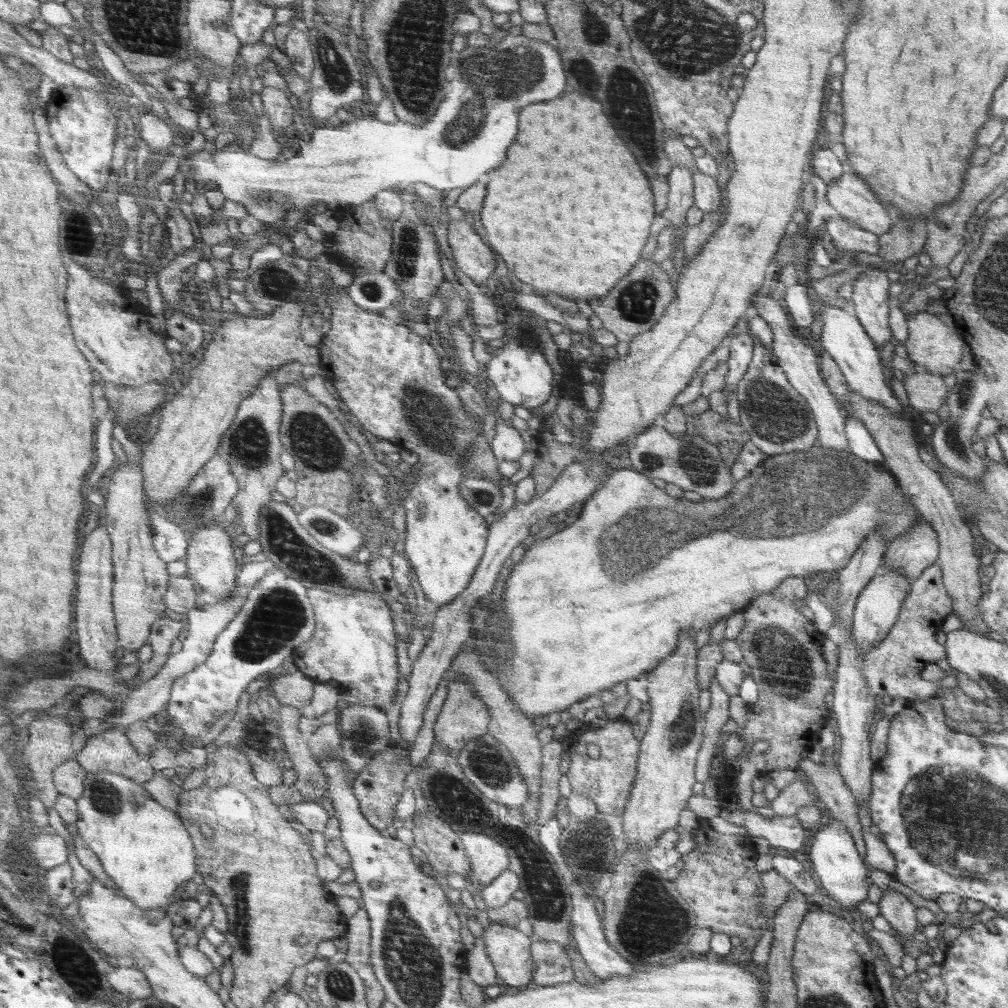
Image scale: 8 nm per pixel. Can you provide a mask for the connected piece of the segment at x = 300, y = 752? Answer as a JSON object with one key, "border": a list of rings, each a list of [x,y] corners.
{"border":[[[281,702],[279,710],[283,721],[280,734],[285,744],[287,758],[292,761],[297,776],[292,786],[299,790],[306,802],[321,802],[326,796],[327,782],[321,771],[321,765],[316,762],[309,746],[298,731],[297,726],[302,712]]]}

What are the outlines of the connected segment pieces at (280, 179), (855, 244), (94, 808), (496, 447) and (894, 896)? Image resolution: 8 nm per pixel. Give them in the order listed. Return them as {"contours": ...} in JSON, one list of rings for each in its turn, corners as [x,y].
{"contours":[[[[522,34],[507,36],[504,40],[500,40],[488,48],[466,47],[461,52],[454,52],[454,61],[453,64],[450,64],[450,72],[452,74],[450,84],[448,84],[447,92],[441,100],[440,106],[437,108],[434,116],[422,126],[408,124],[407,122],[402,122],[400,119],[396,120],[395,123],[383,123],[375,117],[368,118],[368,120],[356,118],[355,114],[354,118],[345,117],[343,121],[336,123],[336,125],[315,125],[313,129],[309,131],[307,140],[302,143],[297,154],[285,160],[266,160],[262,157],[257,157],[250,151],[239,148],[239,142],[235,143],[233,146],[224,147],[220,150],[217,149],[215,155],[212,155],[212,153],[205,150],[185,155],[190,167],[195,170],[196,176],[200,176],[200,178],[203,178],[206,181],[214,180],[218,182],[220,191],[226,195],[227,201],[232,200],[242,203],[252,218],[261,220],[266,225],[269,225],[273,222],[284,220],[290,210],[309,210],[312,206],[316,205],[334,211],[336,209],[348,207],[348,205],[365,204],[368,201],[374,200],[378,192],[386,191],[388,188],[394,186],[406,190],[406,186],[412,186],[412,184],[416,182],[423,182],[439,191],[448,192],[456,187],[468,188],[478,181],[481,174],[486,174],[488,170],[498,168],[498,166],[504,162],[506,152],[508,152],[508,146],[512,144],[512,140],[514,140],[514,136],[516,136],[516,124],[518,124],[518,114],[520,114],[520,110],[522,110],[524,106],[528,106],[528,104],[534,104],[534,102],[554,100],[554,98],[558,98],[558,96],[566,90],[566,82],[564,82],[566,76],[562,65],[562,58],[555,50],[554,44],[552,42],[547,43],[546,41],[539,41]]],[[[830,220],[823,231],[830,234],[833,244],[841,250],[868,252],[879,251],[879,235],[860,228],[852,220]]],[[[90,772],[85,795],[79,800],[79,831],[90,849],[98,853],[110,877],[120,885],[122,894],[140,909],[168,910],[176,902],[176,890],[200,873],[199,854],[193,836],[182,815],[168,808],[144,785],[120,772]]],[[[502,418],[492,422],[492,431],[491,452],[498,462],[518,461],[530,448],[521,438],[519,432],[506,424]]],[[[882,890],[878,907],[880,907],[880,915],[890,923],[900,937],[910,939],[919,931],[918,920],[916,920],[917,908],[901,893]]]]}

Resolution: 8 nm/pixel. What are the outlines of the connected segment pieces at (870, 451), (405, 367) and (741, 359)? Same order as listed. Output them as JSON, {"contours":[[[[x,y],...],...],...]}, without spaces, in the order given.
{"contours":[[[[847,416],[844,424],[844,432],[846,434],[850,452],[856,457],[870,463],[878,463],[883,465],[882,454],[877,443],[872,439],[868,429],[857,419]]],[[[349,288],[332,289],[332,294],[327,296],[324,302],[320,305],[327,305],[332,311],[326,328],[324,330],[324,336],[321,343],[318,345],[321,352],[320,368],[324,370],[326,379],[330,380],[334,385],[334,388],[338,391],[341,401],[350,409],[350,412],[360,421],[362,431],[370,437],[375,439],[384,439],[392,442],[394,445],[398,445],[401,449],[410,450],[412,453],[416,453],[419,456],[418,464],[414,470],[418,477],[417,482],[413,484],[406,499],[402,500],[404,510],[406,512],[406,532],[405,532],[405,554],[411,568],[420,582],[420,586],[426,595],[427,600],[431,600],[434,604],[442,607],[445,604],[452,602],[469,586],[470,579],[476,574],[477,567],[480,566],[480,558],[483,558],[484,544],[486,544],[486,536],[488,535],[488,526],[486,526],[486,520],[482,518],[482,515],[470,508],[464,496],[460,493],[460,484],[466,480],[470,480],[472,477],[470,469],[466,468],[466,462],[470,460],[470,455],[473,454],[472,447],[477,442],[478,436],[483,434],[483,428],[481,428],[476,415],[472,415],[470,410],[466,410],[465,404],[461,400],[461,394],[458,394],[458,388],[450,388],[450,376],[447,374],[446,368],[442,368],[442,355],[438,355],[438,350],[435,342],[432,342],[431,338],[427,336],[418,335],[418,332],[414,332],[414,328],[409,328],[405,324],[395,323],[391,319],[388,319],[381,315],[379,312],[372,312],[369,309],[363,309],[356,306],[349,295]]],[[[738,333],[732,335],[728,341],[730,356],[726,362],[729,369],[725,378],[723,389],[734,389],[737,391],[738,383],[747,371],[747,366],[753,357],[753,346],[756,338],[749,333]]]]}

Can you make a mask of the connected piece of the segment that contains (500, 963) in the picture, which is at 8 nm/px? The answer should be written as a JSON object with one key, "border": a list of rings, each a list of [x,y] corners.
{"border":[[[489,924],[482,940],[498,978],[513,987],[532,986],[536,961],[532,956],[532,938],[514,926]]]}

